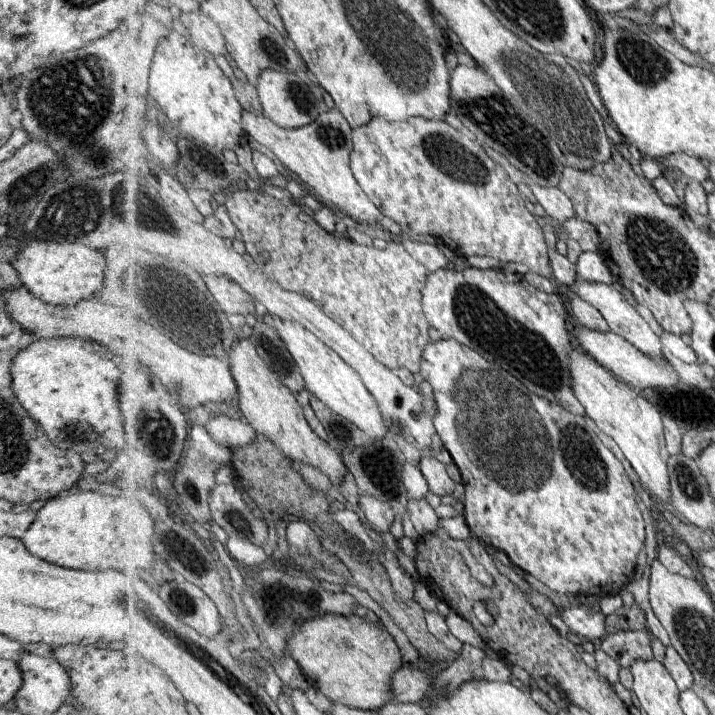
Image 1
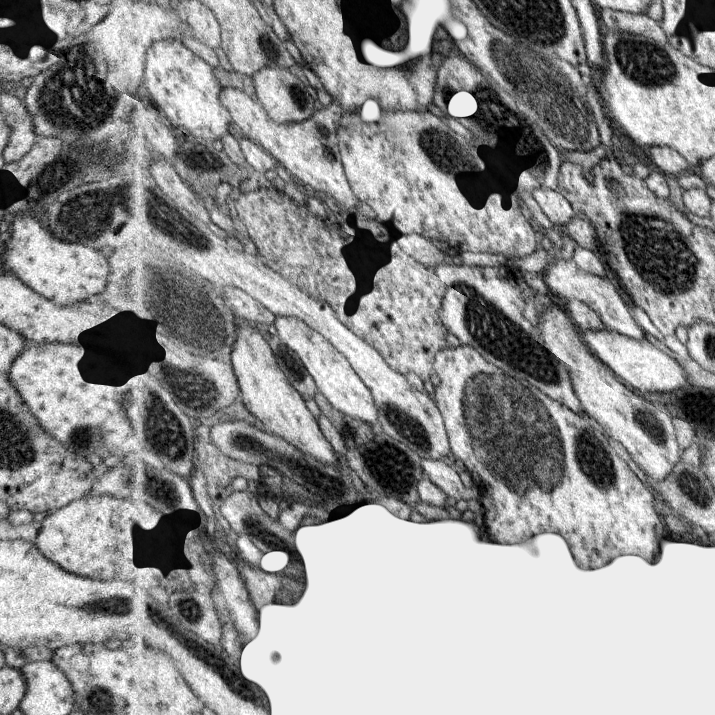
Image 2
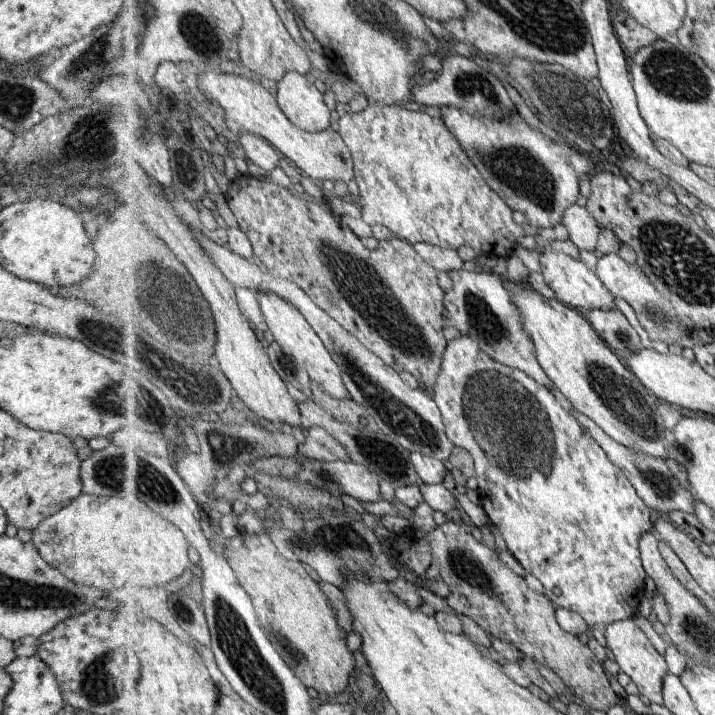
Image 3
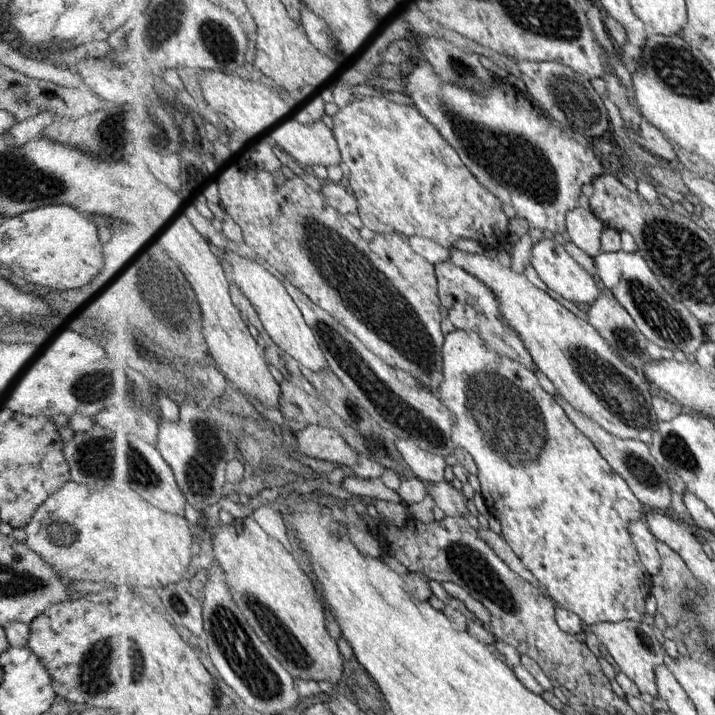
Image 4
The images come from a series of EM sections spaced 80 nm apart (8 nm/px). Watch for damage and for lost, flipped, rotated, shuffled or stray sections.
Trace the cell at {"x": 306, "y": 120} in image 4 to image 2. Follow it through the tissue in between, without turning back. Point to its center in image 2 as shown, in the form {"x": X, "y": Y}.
{"x": 286, "y": 99}

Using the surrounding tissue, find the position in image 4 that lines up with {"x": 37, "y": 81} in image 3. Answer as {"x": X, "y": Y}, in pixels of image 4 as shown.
{"x": 44, "y": 88}

